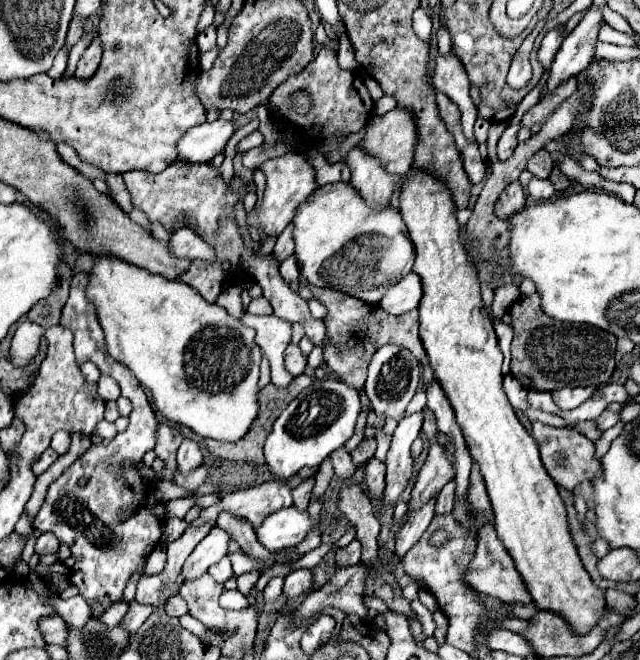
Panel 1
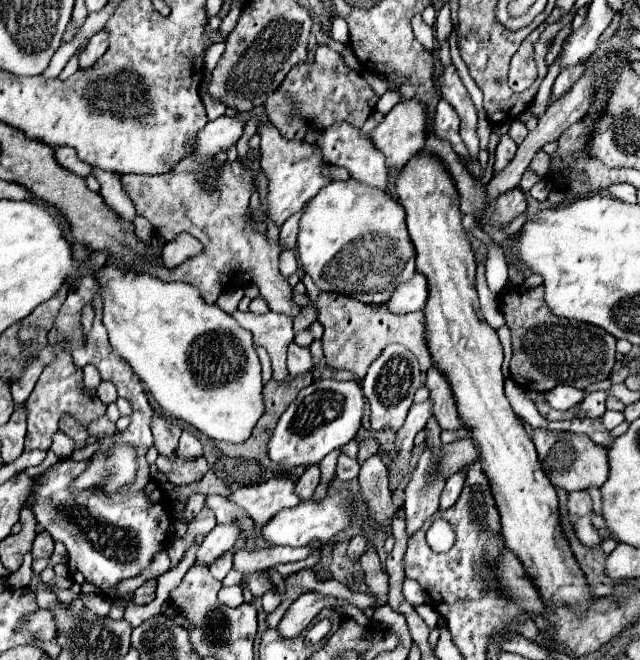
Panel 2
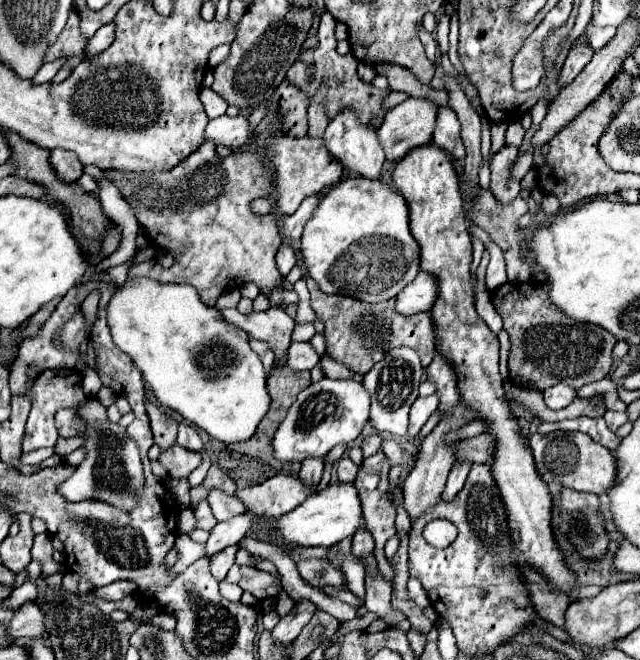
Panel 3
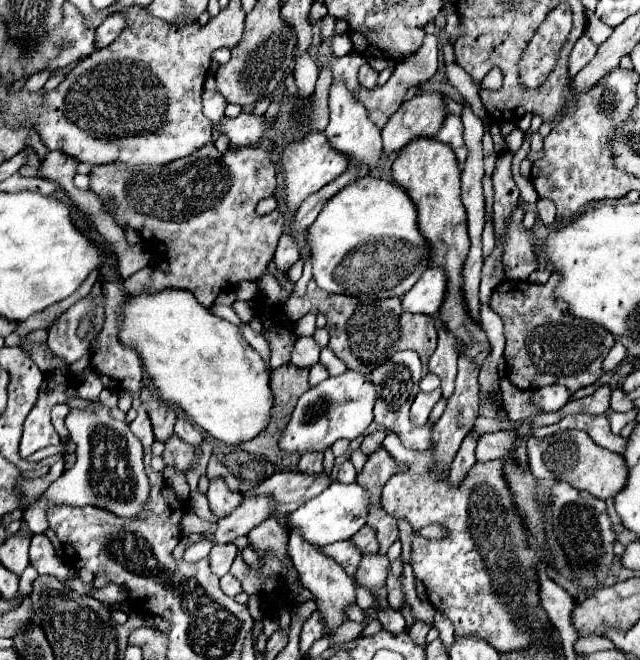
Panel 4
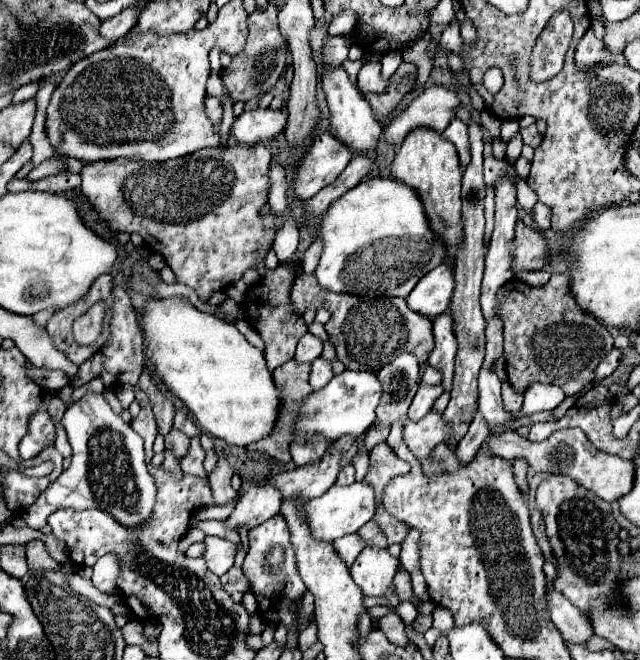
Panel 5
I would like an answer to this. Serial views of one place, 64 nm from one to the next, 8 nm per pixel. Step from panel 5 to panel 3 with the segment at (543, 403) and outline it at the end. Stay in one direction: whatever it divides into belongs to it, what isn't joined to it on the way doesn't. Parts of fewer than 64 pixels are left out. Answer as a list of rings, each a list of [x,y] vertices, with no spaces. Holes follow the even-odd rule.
[[[556,384],[556,386],[548,388],[548,390],[544,390],[542,394],[544,394],[544,400],[546,400],[548,408],[552,408],[552,410],[566,408],[576,398],[576,390],[568,388],[566,384]]]

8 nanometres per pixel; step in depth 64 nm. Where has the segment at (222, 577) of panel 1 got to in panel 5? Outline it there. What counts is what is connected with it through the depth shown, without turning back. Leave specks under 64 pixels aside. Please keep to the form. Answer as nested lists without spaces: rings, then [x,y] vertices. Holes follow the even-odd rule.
[[[206,536],[204,544],[206,544],[204,560],[208,564],[208,570],[212,570],[216,576],[226,574],[234,564],[234,556],[236,556],[238,546],[230,540],[218,538],[218,536]]]

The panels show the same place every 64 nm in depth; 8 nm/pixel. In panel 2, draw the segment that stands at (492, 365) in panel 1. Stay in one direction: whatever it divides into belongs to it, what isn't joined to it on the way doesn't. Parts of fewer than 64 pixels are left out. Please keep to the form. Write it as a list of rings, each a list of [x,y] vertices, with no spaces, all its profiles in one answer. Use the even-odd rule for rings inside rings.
[[[418,154],[406,164],[404,170],[400,170],[396,180],[396,190],[398,190],[398,202],[406,212],[408,234],[416,248],[416,272],[424,274],[428,280],[430,298],[426,300],[424,306],[428,350],[432,354],[434,366],[440,372],[444,372],[444,376],[448,376],[448,384],[452,384],[452,392],[456,392],[456,408],[460,408],[460,420],[470,430],[470,438],[478,448],[480,464],[484,468],[484,474],[488,474],[492,496],[500,512],[502,540],[506,548],[518,556],[518,560],[522,562],[526,574],[532,578],[546,606],[570,606],[576,612],[586,612],[596,600],[596,596],[592,594],[586,576],[580,570],[570,550],[570,544],[562,532],[556,488],[544,474],[532,438],[524,430],[522,420],[514,414],[508,398],[504,396],[504,376],[500,372],[504,358],[502,346],[496,336],[496,330],[486,320],[482,320],[480,314],[480,302],[476,292],[476,260],[460,222],[462,218],[460,198],[454,188],[454,182],[450,174],[442,168],[440,160],[436,160],[432,154],[428,156]]]

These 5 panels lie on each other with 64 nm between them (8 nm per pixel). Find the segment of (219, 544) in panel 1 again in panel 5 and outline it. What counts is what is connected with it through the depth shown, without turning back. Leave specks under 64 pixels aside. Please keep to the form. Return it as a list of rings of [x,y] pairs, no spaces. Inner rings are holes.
[[[254,486],[242,494],[242,500],[238,500],[232,514],[224,520],[224,526],[232,530],[256,528],[270,516],[276,516],[280,512],[280,506],[282,496],[276,488]]]

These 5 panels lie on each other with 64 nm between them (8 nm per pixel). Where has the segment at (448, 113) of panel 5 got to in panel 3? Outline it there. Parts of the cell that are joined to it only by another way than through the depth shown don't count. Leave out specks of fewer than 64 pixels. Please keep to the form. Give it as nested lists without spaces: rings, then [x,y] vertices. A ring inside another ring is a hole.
[[[406,98],[404,102],[400,102],[398,106],[394,106],[392,110],[386,112],[382,126],[376,130],[378,138],[380,138],[380,146],[386,152],[386,160],[390,162],[398,162],[402,160],[410,150],[430,144],[432,142],[432,132],[436,126],[436,104],[424,98]]]

